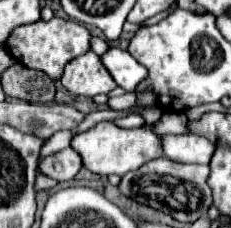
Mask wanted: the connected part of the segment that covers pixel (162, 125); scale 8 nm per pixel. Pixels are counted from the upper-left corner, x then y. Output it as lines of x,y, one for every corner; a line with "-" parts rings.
173,112
173,114
163,114
161,120
155,126
155,134
183,134
187,124
187,116
183,112

